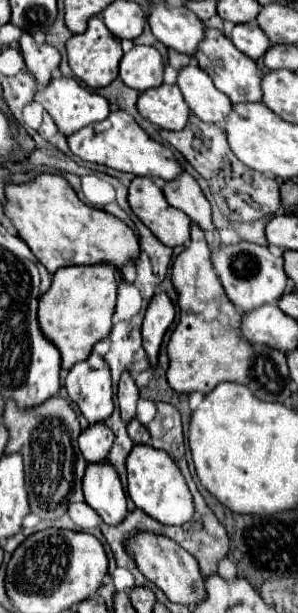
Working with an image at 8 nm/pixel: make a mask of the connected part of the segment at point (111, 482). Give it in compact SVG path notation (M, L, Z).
M87 465L83 491L85 501L107 525L119 525L127 517L127 499L113 465Z

